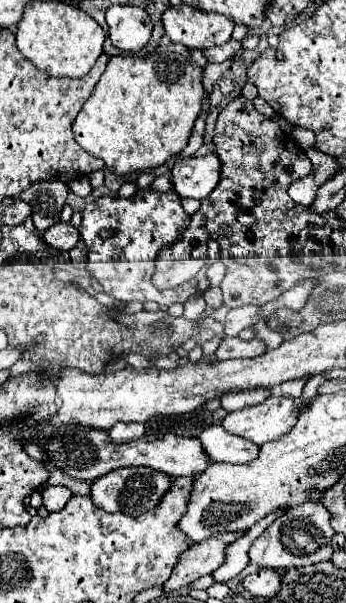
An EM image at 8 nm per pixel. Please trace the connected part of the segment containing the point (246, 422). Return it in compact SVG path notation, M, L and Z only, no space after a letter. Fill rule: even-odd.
M271 396L259 406L247 406L243 410L229 412L223 420L223 426L225 430L249 438L251 442L261 446L287 434L297 422L299 408L301 406L295 398Z

